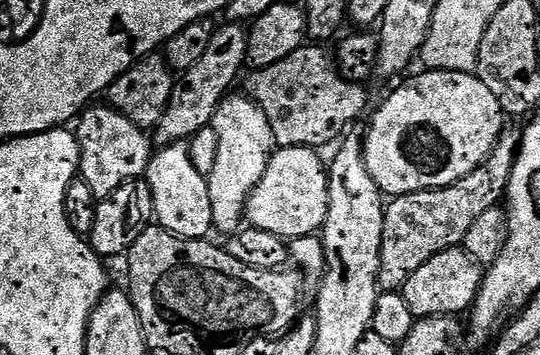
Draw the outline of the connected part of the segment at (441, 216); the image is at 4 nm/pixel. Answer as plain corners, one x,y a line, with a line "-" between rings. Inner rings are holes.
512,129
501,132
499,141
493,146
493,151
478,165
467,177
455,181
446,187
432,187
429,191
416,191
399,195
388,200
385,209
385,220
383,221
383,245
381,246
381,268
377,274
379,287
382,292
397,291
405,286
407,277
423,265
423,261
431,261
435,253
439,253
448,247
459,247
464,244
471,224
477,220
487,209
498,206
505,198
505,189
509,184
511,169
517,160
517,148
519,146
519,135

